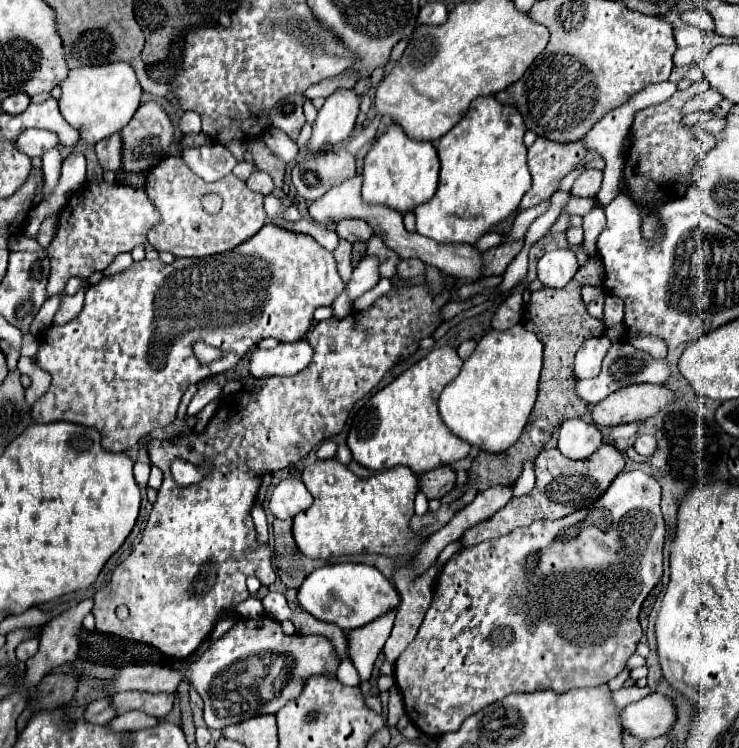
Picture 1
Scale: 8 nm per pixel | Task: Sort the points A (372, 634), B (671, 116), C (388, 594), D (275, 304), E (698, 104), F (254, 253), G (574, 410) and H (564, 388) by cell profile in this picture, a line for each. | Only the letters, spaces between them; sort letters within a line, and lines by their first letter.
A
B
C
D F
E
G H

